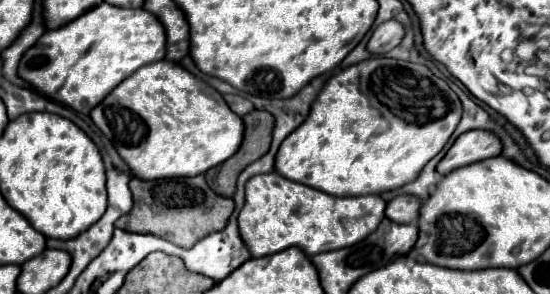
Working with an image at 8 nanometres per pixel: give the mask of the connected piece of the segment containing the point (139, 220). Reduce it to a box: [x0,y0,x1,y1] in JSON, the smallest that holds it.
[115,175,233,247]

